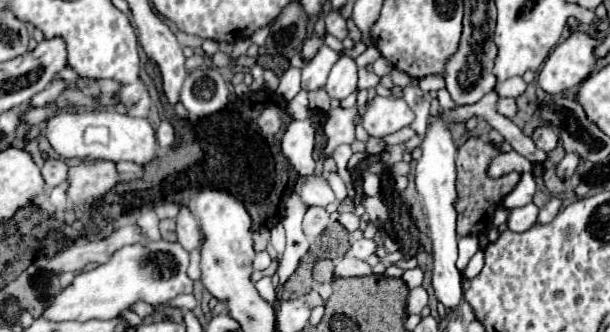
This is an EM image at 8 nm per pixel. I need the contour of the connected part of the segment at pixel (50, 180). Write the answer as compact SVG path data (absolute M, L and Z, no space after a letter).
M46 158L44 166L42 166L42 176L44 176L44 182L46 186L58 186L66 180L66 172L68 172L68 166L64 160L56 160L56 158Z

